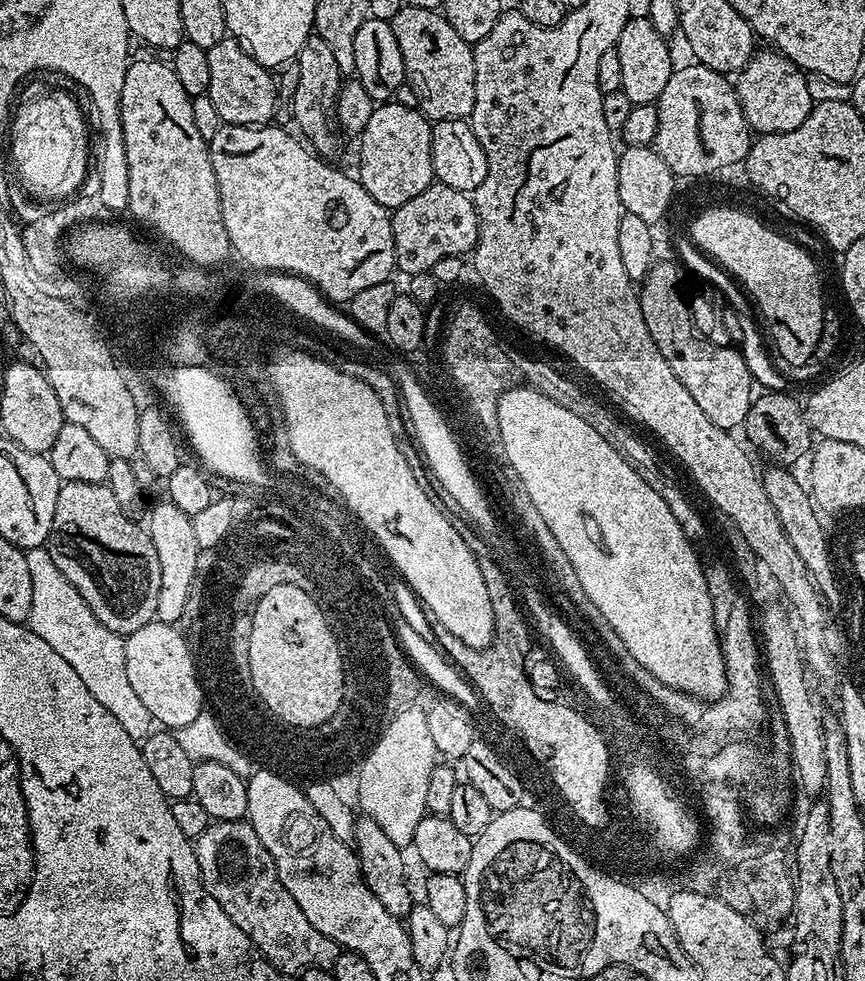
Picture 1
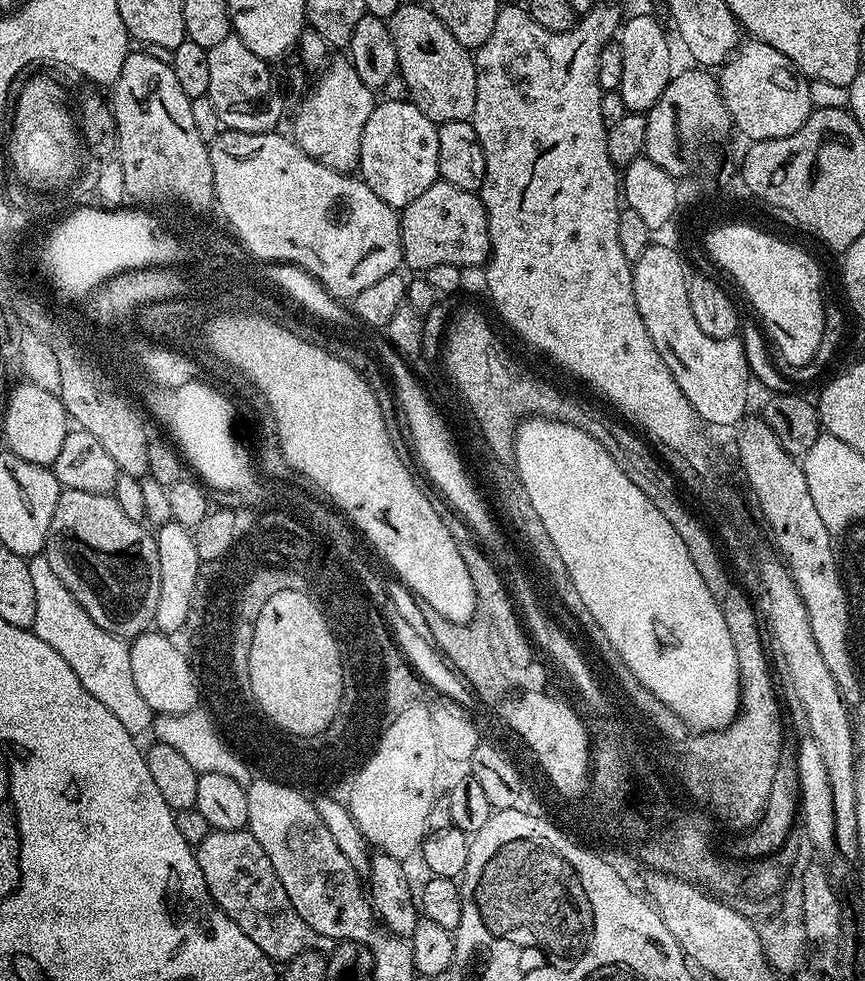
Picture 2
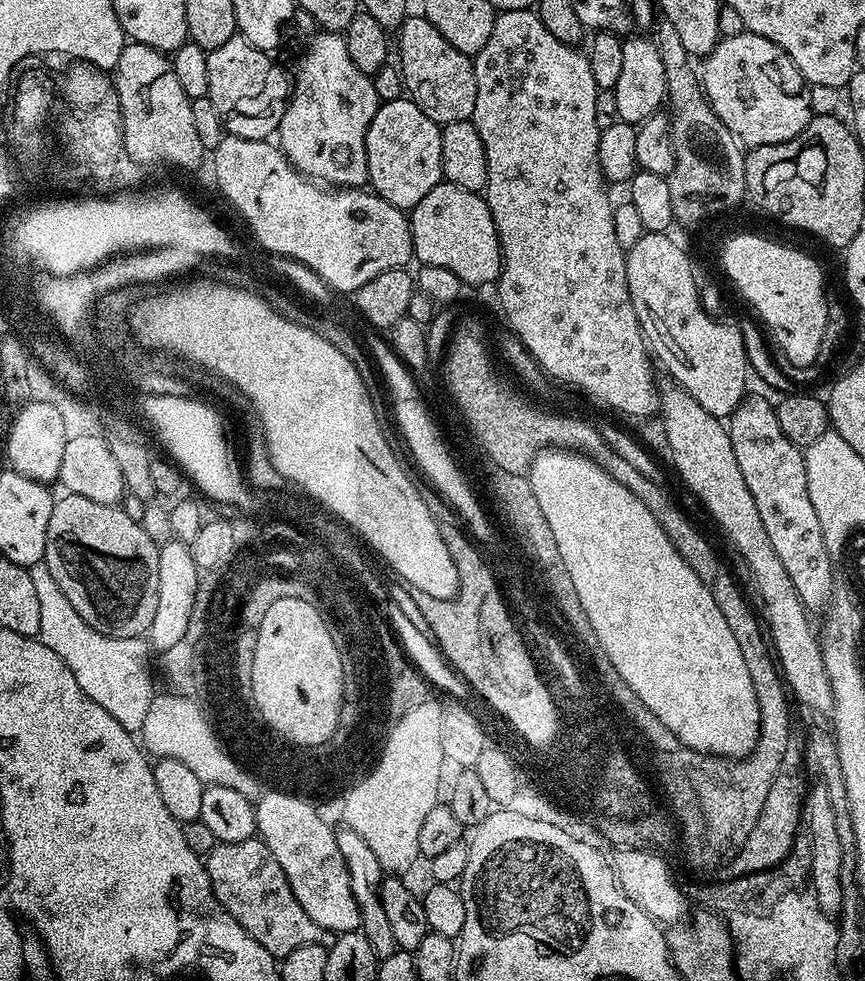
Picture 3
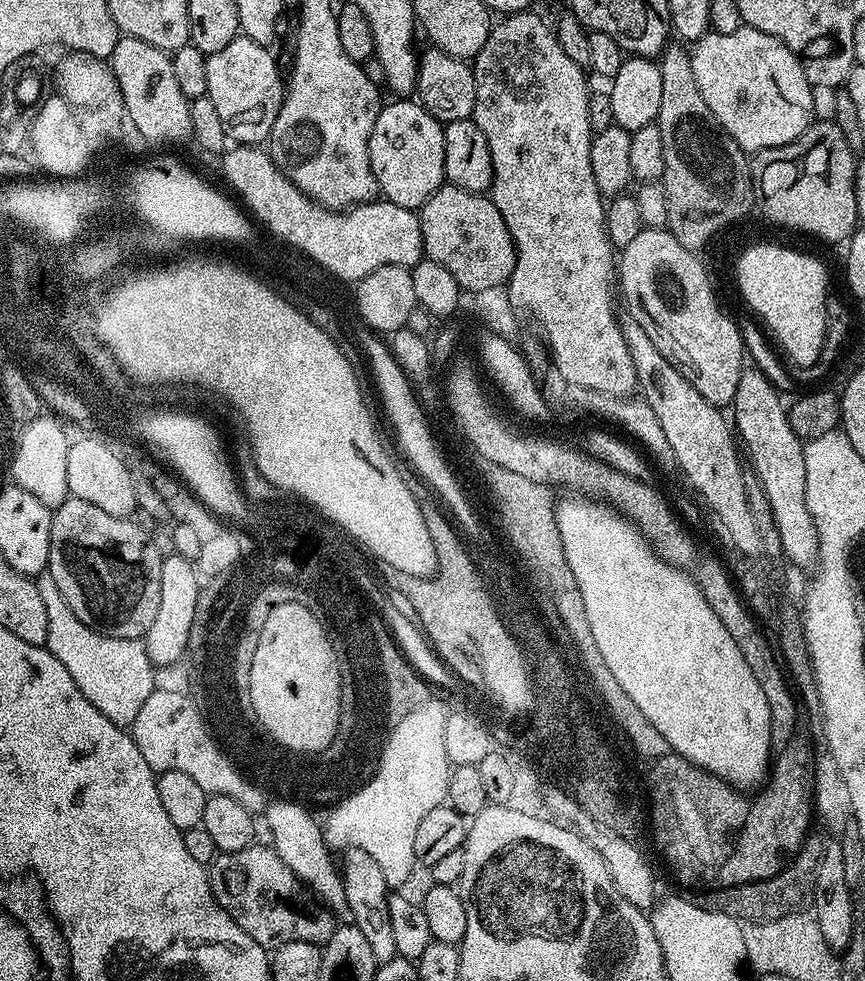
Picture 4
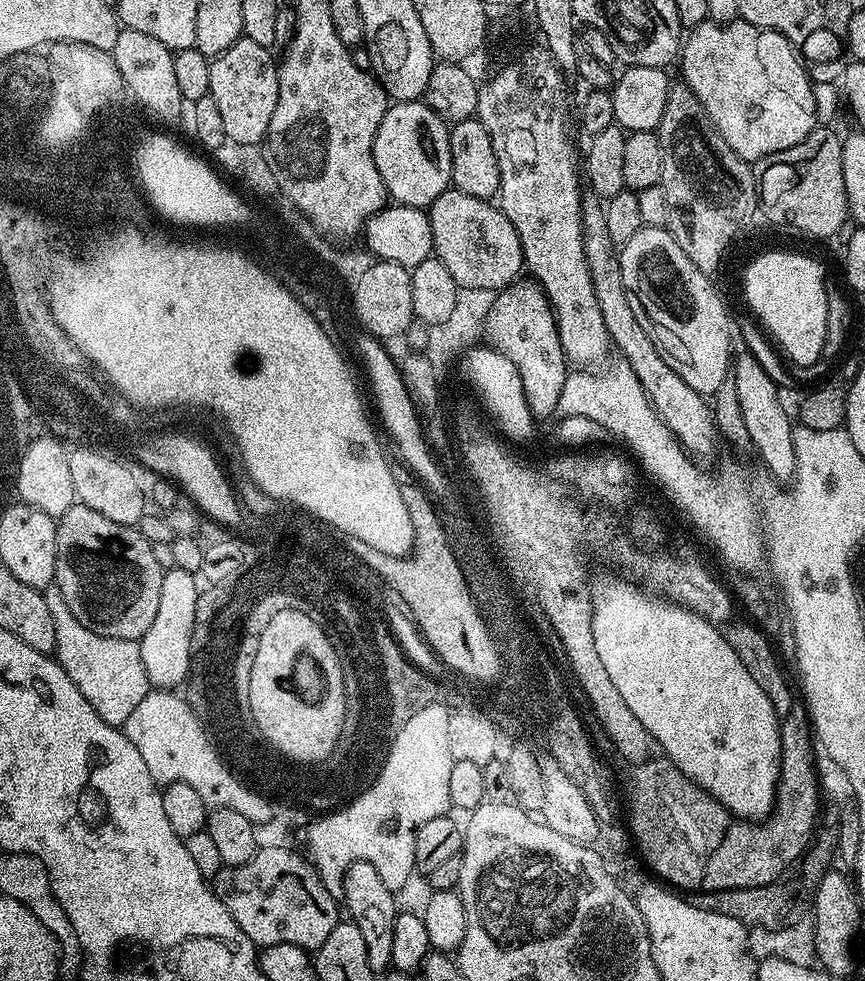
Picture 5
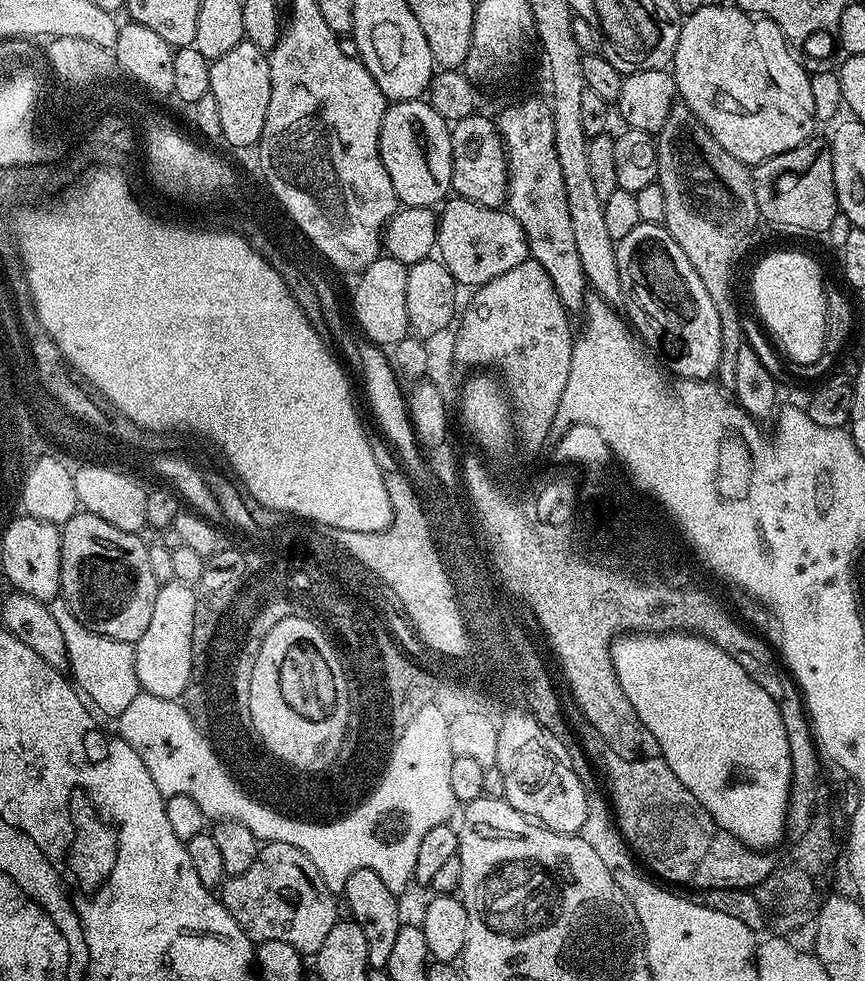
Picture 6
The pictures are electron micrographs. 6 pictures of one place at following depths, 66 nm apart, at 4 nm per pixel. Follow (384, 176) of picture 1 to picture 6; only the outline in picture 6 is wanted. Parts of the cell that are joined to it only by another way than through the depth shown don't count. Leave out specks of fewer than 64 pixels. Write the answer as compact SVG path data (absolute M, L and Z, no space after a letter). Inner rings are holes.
M423 99L389 103L382 118L380 157L403 207L432 208L452 192L451 137L449 121L443 120Z

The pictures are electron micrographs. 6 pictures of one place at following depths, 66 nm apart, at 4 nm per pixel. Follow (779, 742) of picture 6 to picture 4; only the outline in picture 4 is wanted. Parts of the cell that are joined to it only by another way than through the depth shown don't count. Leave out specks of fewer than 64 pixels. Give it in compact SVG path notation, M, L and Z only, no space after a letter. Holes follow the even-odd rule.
M580 495L580 504L559 504L555 506L560 510L560 533L562 534L562 548L565 550L565 562L570 566L570 570L574 576L574 582L577 583L578 590L581 591L582 602L585 604L586 608L586 622L590 626L590 631L593 635L593 641L596 643L598 654L606 662L606 666L609 667L609 670L614 674L615 681L618 682L618 686L622 686L626 690L626 694L630 696L630 699L638 709L642 710L645 714L647 721L650 722L650 726L654 726L657 732L664 732L663 737L666 738L666 742L670 742L674 746L674 750L679 750L682 754L682 758L686 760L696 760L694 766L703 766L712 768L712 772L720 772L720 776L728 776L728 781L730 783L740 783L740 782L749 782L750 780L760 780L759 772L769 773L770 770L770 761L774 756L774 745L772 742L772 719L770 718L770 706L766 702L766 694L762 690L762 686L758 686L758 678L755 677L753 671L750 670L750 667L746 664L745 658L742 656L742 652L738 650L738 645L734 642L734 639L731 638L730 633L726 630L726 627L723 626L722 621L718 618L718 615L714 614L713 610L710 608L710 603L706 602L706 598L703 597L702 590L696 584L695 580L692 580L686 573L680 572L674 566L667 564L661 558L659 554L656 553L656 549L652 547L648 542L647 536L640 531L637 525L633 524L627 516L621 514L615 507L612 508L611 503L608 502L596 502L600 504L592 504L592 500L589 499L587 495Z

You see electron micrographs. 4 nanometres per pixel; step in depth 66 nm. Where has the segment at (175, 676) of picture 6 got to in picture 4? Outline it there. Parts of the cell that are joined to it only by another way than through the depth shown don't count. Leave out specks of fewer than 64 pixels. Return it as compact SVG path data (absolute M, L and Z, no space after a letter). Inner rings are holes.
M175 554L164 557L158 614L148 633L142 637L153 665L172 664L180 655L183 657L188 652L188 640L191 637L191 628L194 626L194 610L198 606L201 587L202 580L193 561Z

